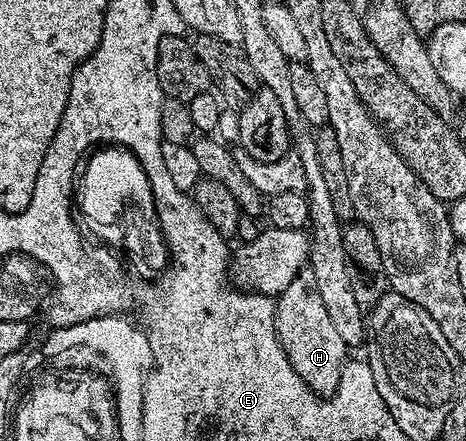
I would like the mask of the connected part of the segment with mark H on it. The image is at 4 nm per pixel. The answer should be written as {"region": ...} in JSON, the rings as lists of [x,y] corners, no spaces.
{"region":[[[310,269],[300,271],[294,281],[286,285],[275,304],[276,336],[294,373],[306,381],[314,394],[321,397],[335,395],[350,348],[342,341],[334,321],[330,321],[330,313],[326,313],[326,304],[318,294],[318,281],[314,281],[314,273]]]}

